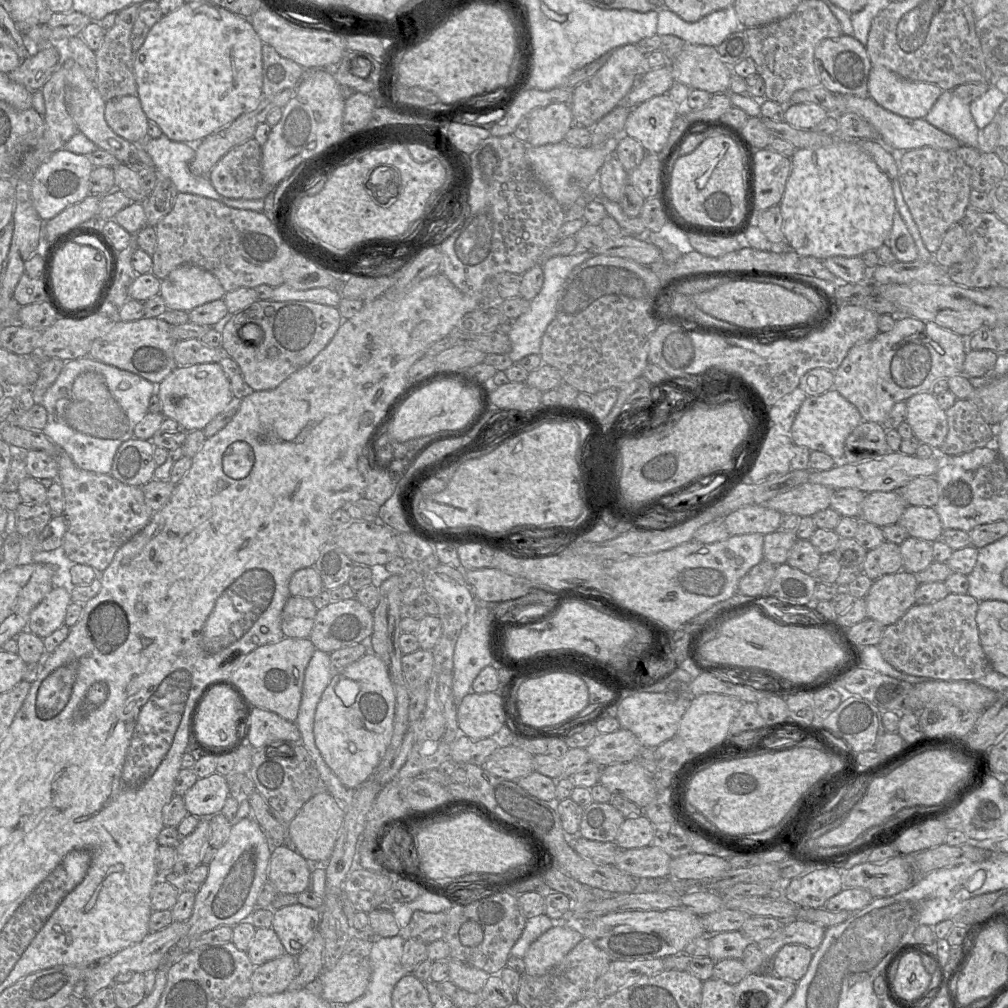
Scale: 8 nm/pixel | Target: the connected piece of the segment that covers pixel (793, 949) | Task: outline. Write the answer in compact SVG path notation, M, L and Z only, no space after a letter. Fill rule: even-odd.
M802 944L784 945L772 959L769 973L798 982L806 974L813 952Z

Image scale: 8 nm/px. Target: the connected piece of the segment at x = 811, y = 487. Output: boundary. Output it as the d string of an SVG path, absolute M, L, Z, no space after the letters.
M804 483L769 499L764 505L781 514L812 516L830 507L834 489L817 483Z

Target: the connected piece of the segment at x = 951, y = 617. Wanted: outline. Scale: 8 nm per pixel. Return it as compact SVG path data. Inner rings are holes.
M954 593L929 604L914 604L895 623L884 628L877 647L887 663L909 675L943 681L981 678L993 669L980 644L976 623L978 606L979 602L969 594Z

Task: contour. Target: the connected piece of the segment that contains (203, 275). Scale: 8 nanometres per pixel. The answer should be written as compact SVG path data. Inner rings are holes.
M192 264L173 269L161 280L159 294L168 310L190 312L197 306L222 299L226 291L209 271Z

